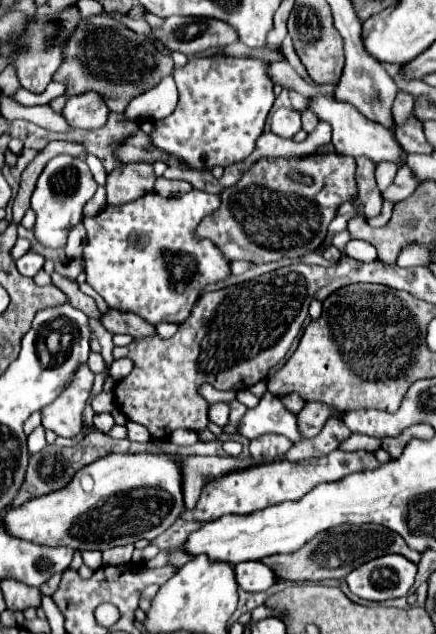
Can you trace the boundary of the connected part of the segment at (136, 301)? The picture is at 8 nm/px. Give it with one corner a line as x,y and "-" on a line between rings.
193,189
181,197
171,197
171,199
165,199
157,193
147,193
143,197
139,197
137,201
131,201
123,207
105,207
97,217
89,217
89,219
83,219
85,223
85,229
87,229
87,245
85,245
85,273
87,273
87,283
105,299
105,303
113,309
121,309
121,311
131,311
139,317
143,317
145,321
149,321
151,325
157,325
161,321
167,321
167,323
181,323
189,317
189,309
191,309
191,303
193,303
193,297
197,297
205,285
209,283
215,283
215,281
221,281
229,275
229,263
223,261
223,255
219,253
219,249
215,249
215,245
211,245
209,241
197,241
193,237
193,231
195,231
195,225
205,217
205,215
211,215
215,209
219,207
219,195
211,195
211,193
205,193
205,191
199,191
199,189

